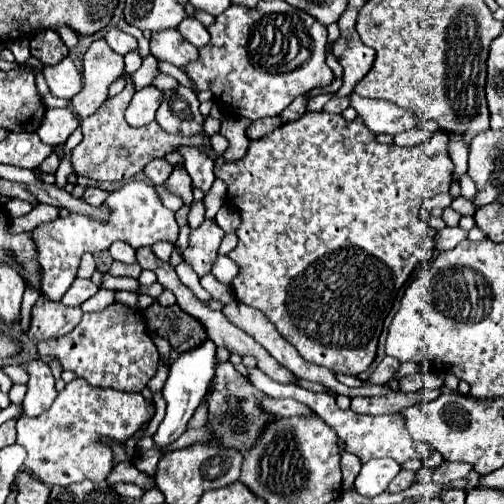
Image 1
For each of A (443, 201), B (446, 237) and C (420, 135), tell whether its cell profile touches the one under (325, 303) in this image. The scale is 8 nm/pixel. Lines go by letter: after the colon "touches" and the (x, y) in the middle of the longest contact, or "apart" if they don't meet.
A: touches (433, 195)
B: touches (434, 242)
C: touches (413, 145)

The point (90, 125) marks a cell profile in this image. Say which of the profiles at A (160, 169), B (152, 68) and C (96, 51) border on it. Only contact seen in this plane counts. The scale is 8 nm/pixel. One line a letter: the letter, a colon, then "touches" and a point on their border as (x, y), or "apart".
A: touches (150, 161)
B: touches (133, 84)
C: touches (96, 110)

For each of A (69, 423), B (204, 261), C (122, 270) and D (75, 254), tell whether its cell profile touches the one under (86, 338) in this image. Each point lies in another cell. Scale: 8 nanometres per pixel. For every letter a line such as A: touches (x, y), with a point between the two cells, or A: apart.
A: touches (107, 387)
B: apart
C: apart
D: apart

